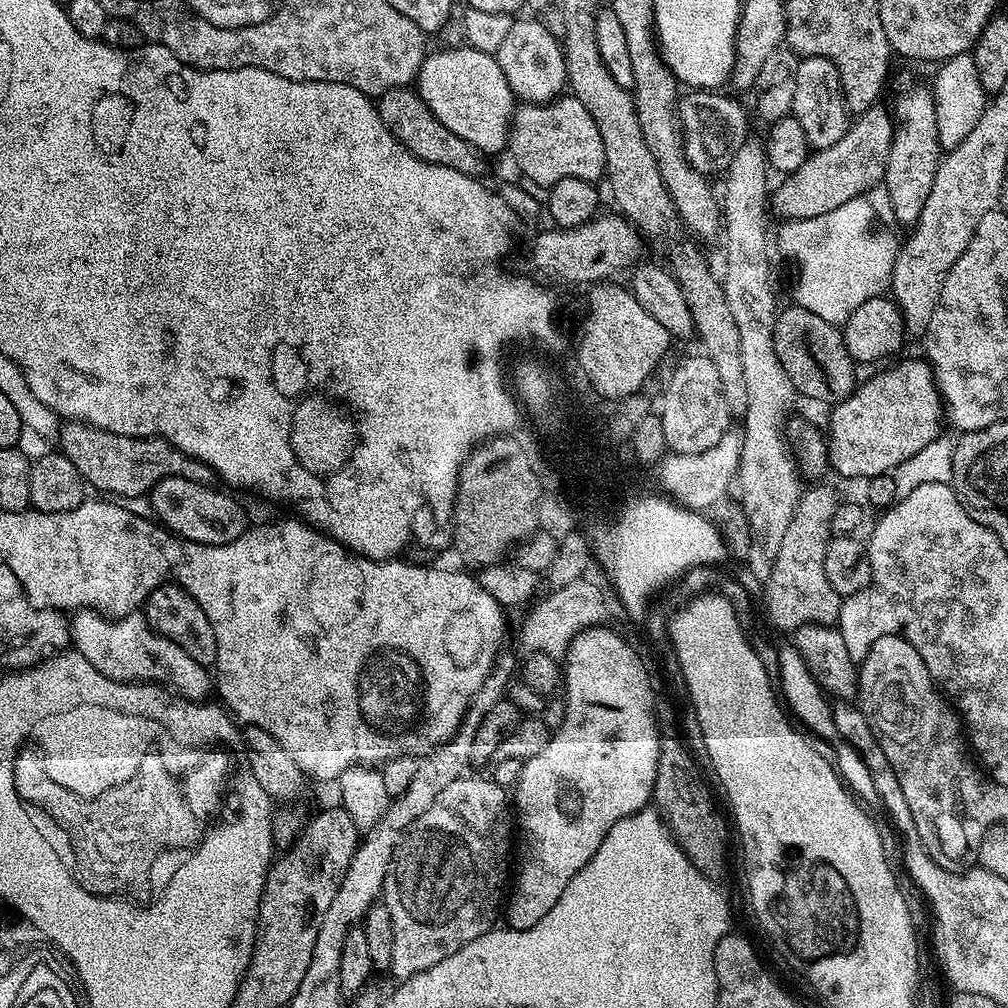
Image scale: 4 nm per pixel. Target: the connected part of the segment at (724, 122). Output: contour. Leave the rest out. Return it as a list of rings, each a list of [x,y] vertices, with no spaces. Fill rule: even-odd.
[[[688,90],[679,97],[676,105],[678,127],[682,133],[684,142],[684,159],[694,170],[705,174],[723,173],[725,166],[730,162],[732,155],[745,146],[744,139],[748,136],[748,112],[731,95],[719,96],[721,93],[716,90]]]

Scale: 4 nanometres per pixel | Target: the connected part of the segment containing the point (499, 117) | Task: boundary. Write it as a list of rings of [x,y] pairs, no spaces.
[[[467,46],[444,48],[441,52],[429,51],[420,64],[414,88],[420,93],[422,102],[430,106],[434,118],[438,118],[438,122],[442,122],[446,130],[454,130],[458,138],[466,138],[470,146],[485,154],[500,151],[503,153],[507,149],[508,130],[512,127],[512,114],[518,107],[518,98],[510,90],[510,82],[506,82],[506,74],[502,74],[502,68],[498,66],[493,53],[474,50]]]

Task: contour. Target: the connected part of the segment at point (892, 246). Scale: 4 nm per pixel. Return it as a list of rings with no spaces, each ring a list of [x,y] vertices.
[[[859,196],[850,198],[838,210],[830,210],[830,214],[822,214],[818,218],[805,220],[784,220],[780,228],[780,252],[790,259],[796,260],[796,300],[799,307],[810,310],[810,314],[818,314],[818,318],[826,318],[833,322],[843,322],[848,315],[854,314],[857,304],[866,302],[872,296],[881,295],[882,290],[889,287],[894,258],[898,251],[897,241],[892,241],[884,232],[875,232],[876,212],[868,198]]]

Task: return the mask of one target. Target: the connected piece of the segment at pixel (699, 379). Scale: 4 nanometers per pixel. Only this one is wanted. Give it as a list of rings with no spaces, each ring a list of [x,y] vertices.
[[[699,354],[699,356],[686,357],[673,370],[672,377],[667,377],[664,391],[658,400],[658,415],[662,422],[664,447],[669,453],[702,454],[702,450],[710,450],[710,446],[718,446],[718,442],[722,442],[722,438],[730,430],[730,424],[728,424],[730,415],[722,394],[717,367],[708,356]]]

